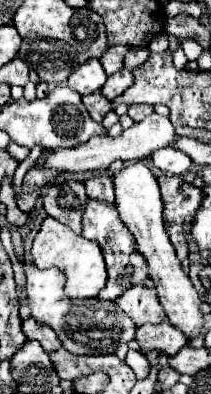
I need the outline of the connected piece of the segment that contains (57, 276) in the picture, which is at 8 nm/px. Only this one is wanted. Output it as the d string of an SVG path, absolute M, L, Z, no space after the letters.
M25 265L27 275L27 299L31 317L49 325L61 339L63 347L75 355L89 355L89 353L115 353L121 343L129 343L135 337L135 323L115 307L113 301L101 299L69 299L63 293L65 275L61 269L37 269L35 265Z

